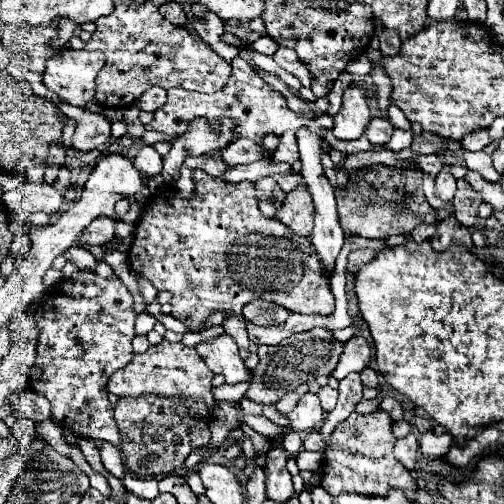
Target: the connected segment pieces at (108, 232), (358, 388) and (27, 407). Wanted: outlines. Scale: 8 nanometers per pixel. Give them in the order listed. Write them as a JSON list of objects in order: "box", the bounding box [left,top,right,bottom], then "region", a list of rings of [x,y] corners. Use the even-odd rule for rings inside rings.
[{"box":[78,218,116,246],"region":[[[108,218],[94,220],[88,228],[82,230],[82,234],[78,236],[78,242],[82,246],[102,246],[114,238],[114,226],[116,222]]]},{"box":[320,374,364,442],"region":[[[350,374],[350,376],[346,376],[340,382],[340,388],[338,388],[338,404],[328,414],[328,418],[324,420],[324,424],[320,428],[320,434],[322,434],[324,442],[330,438],[330,432],[336,428],[336,424],[342,422],[344,418],[348,418],[350,412],[356,408],[356,404],[362,400],[362,390],[364,390],[364,386],[362,386],[358,374]]]},{"box":[10,390,50,424],"region":[[[18,390],[18,392],[10,394],[10,402],[12,402],[14,414],[18,414],[18,416],[30,418],[36,424],[44,422],[44,420],[50,420],[48,400],[40,394],[36,394],[36,392],[32,392],[32,390],[24,390],[24,392]]]}]

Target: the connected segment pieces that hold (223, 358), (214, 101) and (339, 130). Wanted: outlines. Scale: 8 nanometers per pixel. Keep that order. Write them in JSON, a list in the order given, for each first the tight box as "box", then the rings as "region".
[{"box":[196,334,250,384],"region":[[[221,334],[196,345],[196,350],[214,374],[222,374],[226,384],[238,384],[250,380],[250,370],[242,368],[242,358],[232,337]]]},{"box":[144,58,310,142],"region":[[[242,58],[232,60],[230,80],[228,80],[228,84],[220,92],[204,94],[204,92],[188,92],[188,90],[182,90],[182,88],[170,88],[166,104],[160,106],[154,112],[154,120],[144,124],[144,128],[146,130],[164,132],[164,134],[170,134],[170,136],[180,136],[180,134],[186,132],[188,124],[194,118],[200,118],[200,116],[204,116],[208,120],[214,120],[214,122],[220,116],[232,118],[238,124],[238,130],[236,130],[238,136],[244,136],[244,138],[250,138],[250,140],[260,140],[260,142],[264,140],[264,136],[268,132],[274,132],[276,136],[282,136],[286,130],[298,130],[298,128],[310,124],[308,118],[294,114],[286,106],[284,96],[280,92],[272,90],[272,86],[266,84],[252,70],[252,66],[246,60],[242,60]]]},{"box":[334,84,370,140],"region":[[[350,84],[344,90],[342,108],[334,116],[334,136],[338,140],[356,140],[364,134],[364,124],[370,120],[368,94],[362,86]]]}]

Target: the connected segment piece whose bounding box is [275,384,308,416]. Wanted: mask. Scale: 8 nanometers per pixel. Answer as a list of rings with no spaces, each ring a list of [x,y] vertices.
[[[302,384],[298,387],[298,389],[285,394],[276,404],[276,408],[278,411],[287,416],[292,408],[295,408],[298,400],[308,392],[307,384]]]

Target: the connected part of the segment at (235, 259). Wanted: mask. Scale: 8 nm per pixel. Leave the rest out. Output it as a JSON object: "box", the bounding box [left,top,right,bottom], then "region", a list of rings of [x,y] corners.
{"box":[128,170,334,332],"region":[[[194,170],[192,180],[196,188],[190,198],[182,198],[172,186],[162,188],[168,192],[156,192],[148,196],[144,204],[144,216],[136,224],[132,248],[128,252],[130,266],[136,276],[150,280],[156,290],[168,290],[174,294],[174,318],[182,320],[192,332],[196,332],[206,322],[210,312],[242,312],[244,304],[254,298],[284,304],[284,308],[298,314],[334,312],[334,296],[328,280],[324,280],[320,272],[320,260],[312,248],[312,242],[304,236],[288,232],[284,224],[276,224],[276,220],[266,218],[256,208],[256,198],[250,194],[252,182],[228,184],[220,178],[210,178],[202,170]]]}

